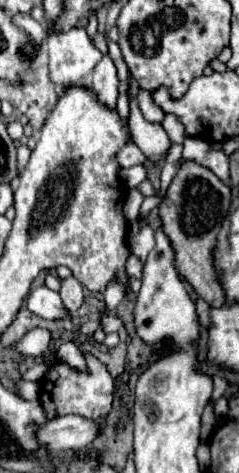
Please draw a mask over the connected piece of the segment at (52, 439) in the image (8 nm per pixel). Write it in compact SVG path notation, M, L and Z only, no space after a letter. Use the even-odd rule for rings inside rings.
M57 416L39 428L39 440L51 452L81 450L101 434L105 424L105 418L87 420L83 416Z

